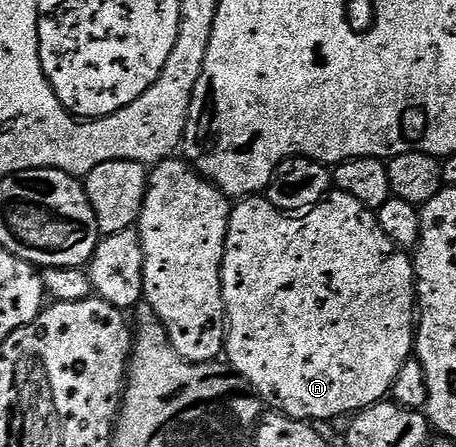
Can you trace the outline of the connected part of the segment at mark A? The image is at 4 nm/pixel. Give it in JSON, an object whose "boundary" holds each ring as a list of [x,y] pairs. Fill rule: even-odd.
{"boundary":[[[339,191],[329,192],[323,201],[307,210],[303,215],[289,215],[282,209],[275,209],[264,195],[249,195],[237,200],[231,206],[226,231],[226,247],[222,259],[222,295],[226,314],[226,361],[249,386],[273,410],[297,417],[300,421],[321,423],[331,417],[340,417],[343,413],[355,415],[361,409],[369,409],[391,394],[394,379],[402,371],[402,363],[410,360],[414,353],[414,338],[418,324],[418,298],[416,296],[416,270],[414,261],[405,250],[394,244],[382,231],[375,212],[368,209],[354,195]]]}

